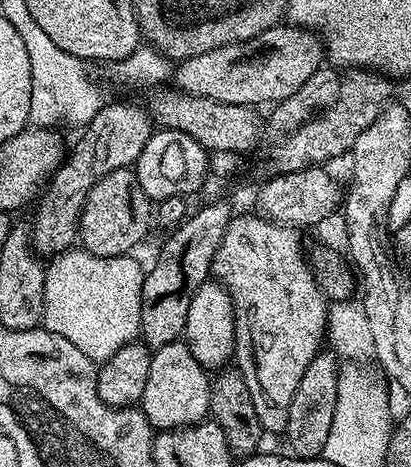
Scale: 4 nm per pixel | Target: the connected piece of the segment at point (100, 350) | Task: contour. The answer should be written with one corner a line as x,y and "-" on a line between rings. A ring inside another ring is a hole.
70,248
56,255
45,271
44,329
71,340
94,364
106,362
140,335
144,279
143,266
129,254
104,258
84,248

